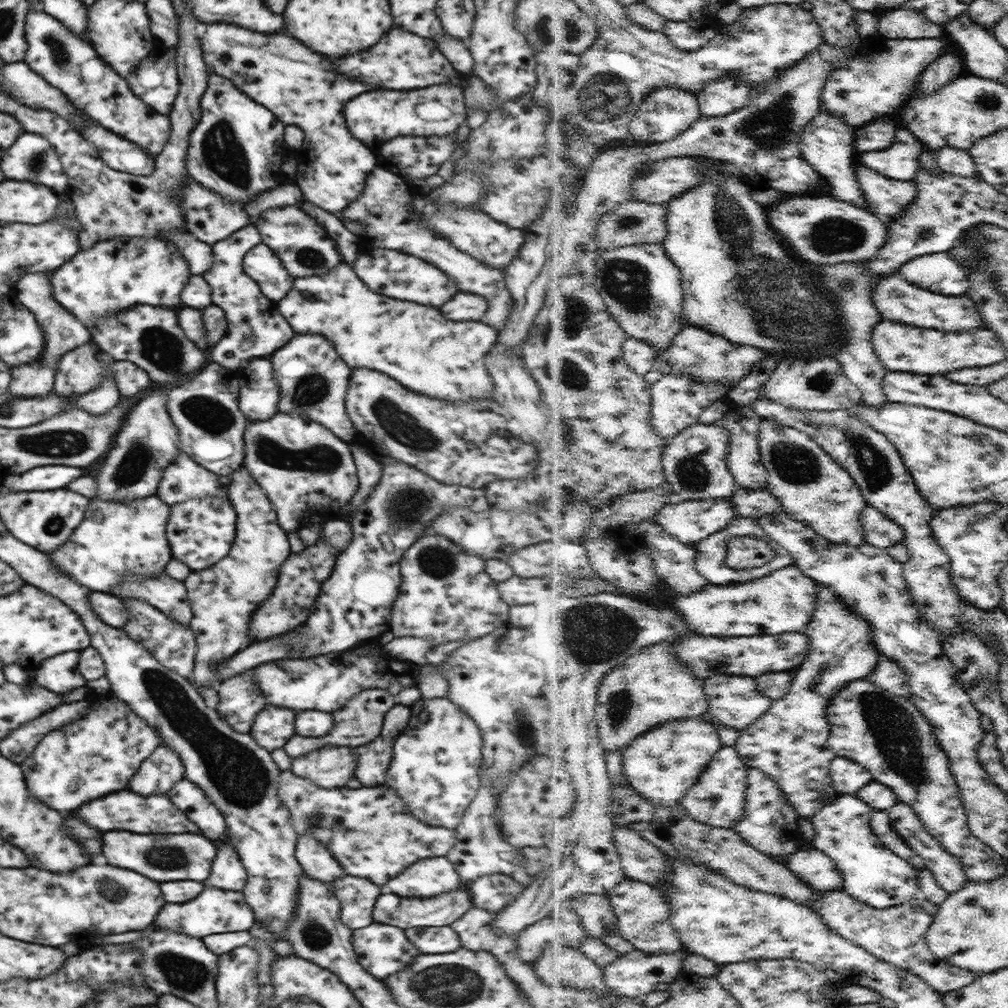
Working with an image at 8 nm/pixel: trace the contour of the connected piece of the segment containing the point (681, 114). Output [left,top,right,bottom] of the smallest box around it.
[631,86,703,144]

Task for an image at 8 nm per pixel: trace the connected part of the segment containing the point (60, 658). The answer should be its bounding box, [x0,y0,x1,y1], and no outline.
[32,651,87,694]

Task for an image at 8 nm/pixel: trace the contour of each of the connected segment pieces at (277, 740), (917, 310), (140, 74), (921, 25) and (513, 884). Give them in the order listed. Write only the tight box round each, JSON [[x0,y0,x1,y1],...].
[[249,706,294,753],[874,274,988,332],[127,47,179,115],[878,8,947,38],[467,874,525,912]]

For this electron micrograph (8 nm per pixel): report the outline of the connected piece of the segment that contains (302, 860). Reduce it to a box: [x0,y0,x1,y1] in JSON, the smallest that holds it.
[295,834,345,882]

